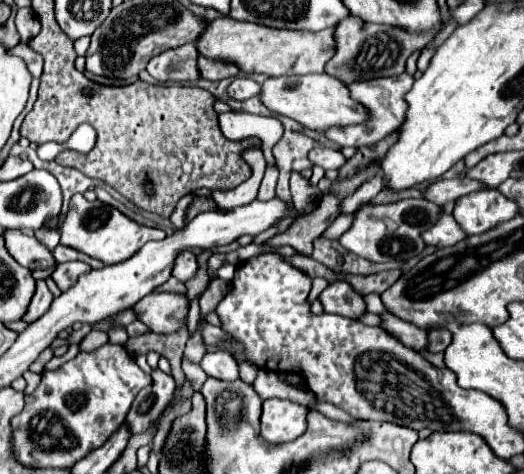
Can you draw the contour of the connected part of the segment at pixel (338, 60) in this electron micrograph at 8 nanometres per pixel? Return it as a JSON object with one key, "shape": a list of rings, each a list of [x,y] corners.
{"shape":[[[346,17],[336,25],[334,29],[334,41],[336,41],[336,53],[332,59],[326,63],[326,73],[340,79],[344,85],[358,83],[358,81],[370,81],[376,77],[394,77],[404,73],[406,69],[406,59],[422,49],[440,29],[434,29],[432,33],[424,35],[410,35],[404,33],[402,29],[392,29],[384,25],[372,25],[360,21],[360,17]]]}

